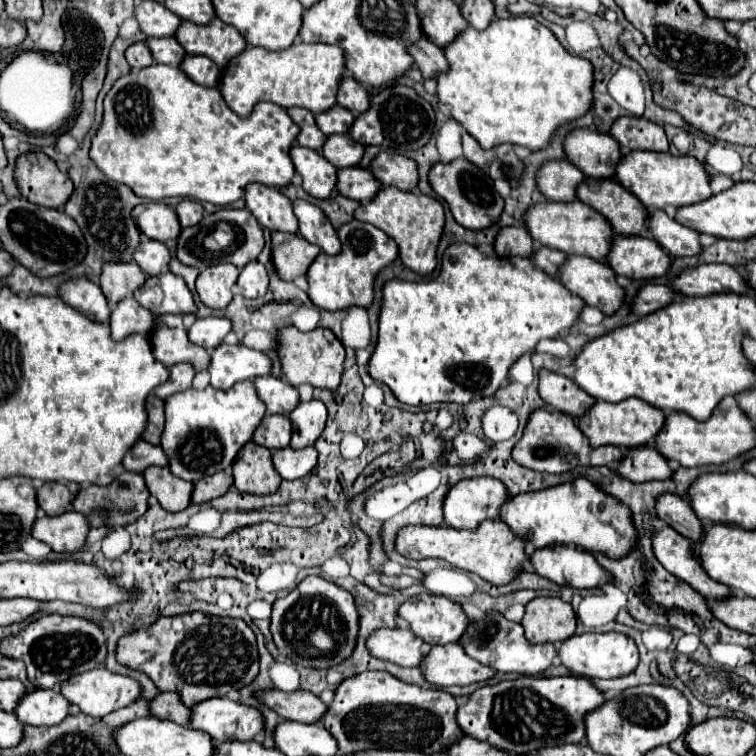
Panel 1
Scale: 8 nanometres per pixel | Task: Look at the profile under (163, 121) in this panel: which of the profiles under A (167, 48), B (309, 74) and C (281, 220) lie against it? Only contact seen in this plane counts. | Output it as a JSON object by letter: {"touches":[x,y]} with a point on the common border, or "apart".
{"A":{"touches":[167,64]},"B":{"touches":[253,107]},"C":{"touches":[261,184]}}

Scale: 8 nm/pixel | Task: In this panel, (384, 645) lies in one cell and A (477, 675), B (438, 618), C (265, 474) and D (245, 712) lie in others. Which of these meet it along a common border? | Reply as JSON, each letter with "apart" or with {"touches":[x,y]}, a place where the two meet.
{"A":{"touches":[423,656]},"B":{"touches":[415,634]},"C":"apart","D":"apart"}

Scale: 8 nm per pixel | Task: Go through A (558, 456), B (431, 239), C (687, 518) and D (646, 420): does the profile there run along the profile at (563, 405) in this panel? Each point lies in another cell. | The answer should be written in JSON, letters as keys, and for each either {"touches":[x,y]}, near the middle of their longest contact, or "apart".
{"A":{"touches":[561,412]},"B":"apart","C":"apart","D":{"touches":[587,411]}}

